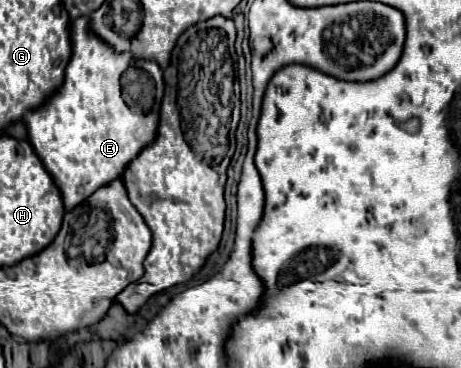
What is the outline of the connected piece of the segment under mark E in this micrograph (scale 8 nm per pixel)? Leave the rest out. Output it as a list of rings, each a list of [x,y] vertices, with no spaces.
[[[88,18],[74,20],[72,48],[74,52],[66,68],[66,78],[62,88],[52,98],[48,98],[44,106],[28,112],[24,118],[28,126],[30,142],[38,158],[42,160],[44,168],[48,168],[50,176],[56,180],[64,196],[66,210],[72,210],[76,204],[82,204],[88,196],[92,196],[96,188],[102,188],[104,184],[110,184],[116,178],[122,178],[122,172],[142,152],[142,148],[154,142],[158,122],[160,122],[160,104],[164,96],[162,68],[156,62],[136,60],[128,52],[116,54],[106,42],[102,42],[90,32]]]

